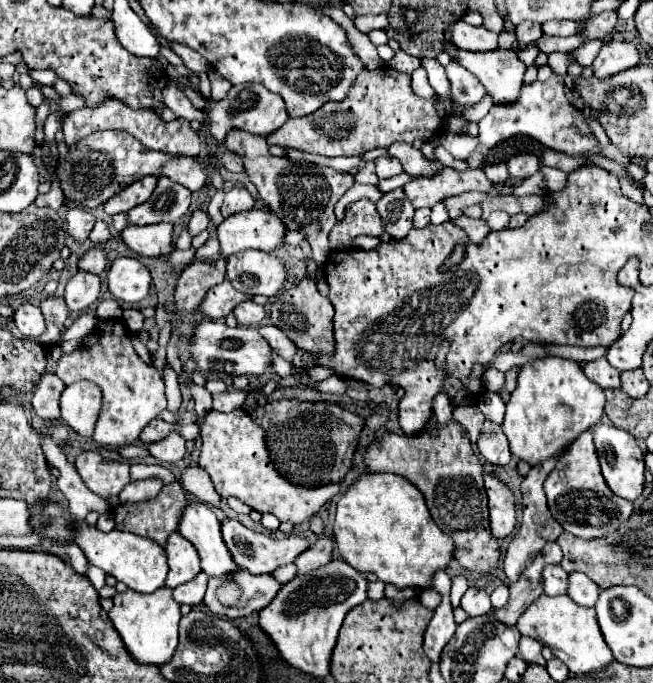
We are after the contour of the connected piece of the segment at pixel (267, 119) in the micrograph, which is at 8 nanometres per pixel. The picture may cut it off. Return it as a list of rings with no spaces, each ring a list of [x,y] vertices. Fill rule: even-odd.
[[[238,84],[238,86],[232,86],[230,92],[226,94],[224,100],[218,100],[218,102],[208,102],[206,98],[198,96],[194,92],[194,98],[190,98],[192,104],[206,112],[208,114],[208,126],[210,126],[210,134],[216,142],[224,142],[228,130],[244,130],[244,132],[250,132],[250,134],[256,134],[256,136],[264,136],[266,134],[272,134],[276,132],[286,120],[288,120],[288,114],[286,114],[286,104],[284,100],[278,96],[278,94],[272,94],[268,92],[262,84]],[[212,110],[216,114],[216,118],[220,120],[220,124],[224,124],[224,128],[212,128]]]

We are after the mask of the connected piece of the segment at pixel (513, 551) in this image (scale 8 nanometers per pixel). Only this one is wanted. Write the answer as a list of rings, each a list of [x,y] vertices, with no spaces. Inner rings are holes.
[[[548,460],[548,462],[542,462],[540,466],[532,468],[528,472],[528,476],[522,480],[522,506],[524,506],[524,518],[522,518],[522,526],[518,530],[518,534],[512,538],[510,546],[508,546],[508,552],[506,552],[506,558],[504,558],[504,572],[508,576],[510,582],[516,582],[518,576],[522,574],[522,570],[532,564],[532,558],[540,552],[540,548],[548,542],[554,542],[560,534],[562,534],[562,526],[552,518],[550,510],[548,510],[548,504],[546,504],[546,494],[544,494],[544,480],[548,478],[550,470],[556,466],[556,460]]]

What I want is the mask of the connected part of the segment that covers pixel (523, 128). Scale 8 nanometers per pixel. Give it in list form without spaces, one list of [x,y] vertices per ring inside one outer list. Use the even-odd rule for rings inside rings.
[[[594,40],[594,42],[578,46],[572,52],[548,54],[548,65],[551,69],[556,66],[556,76],[552,76],[548,82],[536,80],[534,84],[524,84],[522,92],[520,92],[520,100],[514,102],[514,104],[492,106],[488,116],[478,122],[478,130],[480,130],[478,140],[484,146],[494,148],[498,142],[508,140],[512,136],[528,136],[528,138],[534,138],[536,142],[540,142],[542,146],[546,146],[550,150],[556,150],[556,152],[562,152],[562,154],[568,154],[568,156],[582,156],[582,154],[594,152],[596,146],[598,146],[598,140],[592,134],[584,112],[568,102],[566,88],[564,88],[564,76],[566,76],[568,66],[572,62],[578,62],[582,68],[592,66],[600,48],[602,48],[602,42]],[[551,57],[556,61],[551,61]]]

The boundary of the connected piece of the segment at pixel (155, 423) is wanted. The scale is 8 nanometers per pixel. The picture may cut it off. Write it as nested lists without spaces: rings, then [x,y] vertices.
[[[154,418],[154,420],[142,430],[142,434],[140,434],[140,442],[142,442],[142,444],[158,442],[158,440],[166,438],[170,432],[174,432],[174,428],[176,428],[176,426],[164,422],[164,420],[160,420],[160,418]]]

